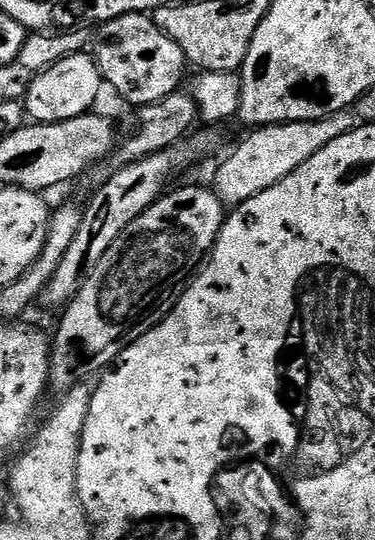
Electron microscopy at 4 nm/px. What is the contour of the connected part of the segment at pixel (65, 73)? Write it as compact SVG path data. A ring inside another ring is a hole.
M72 54L56 60L46 70L28 84L25 93L25 112L34 123L56 124L72 120L78 116L88 115L99 96L99 91L105 88L105 81L99 66L95 63L94 55Z

